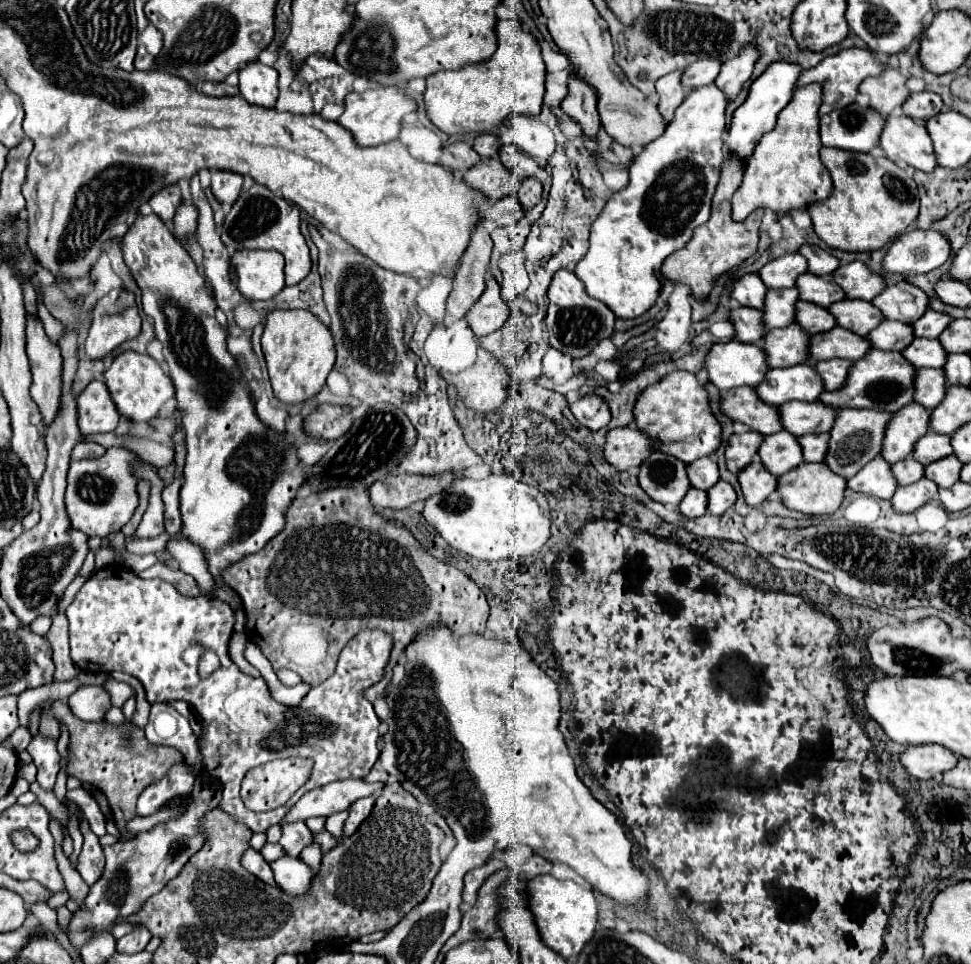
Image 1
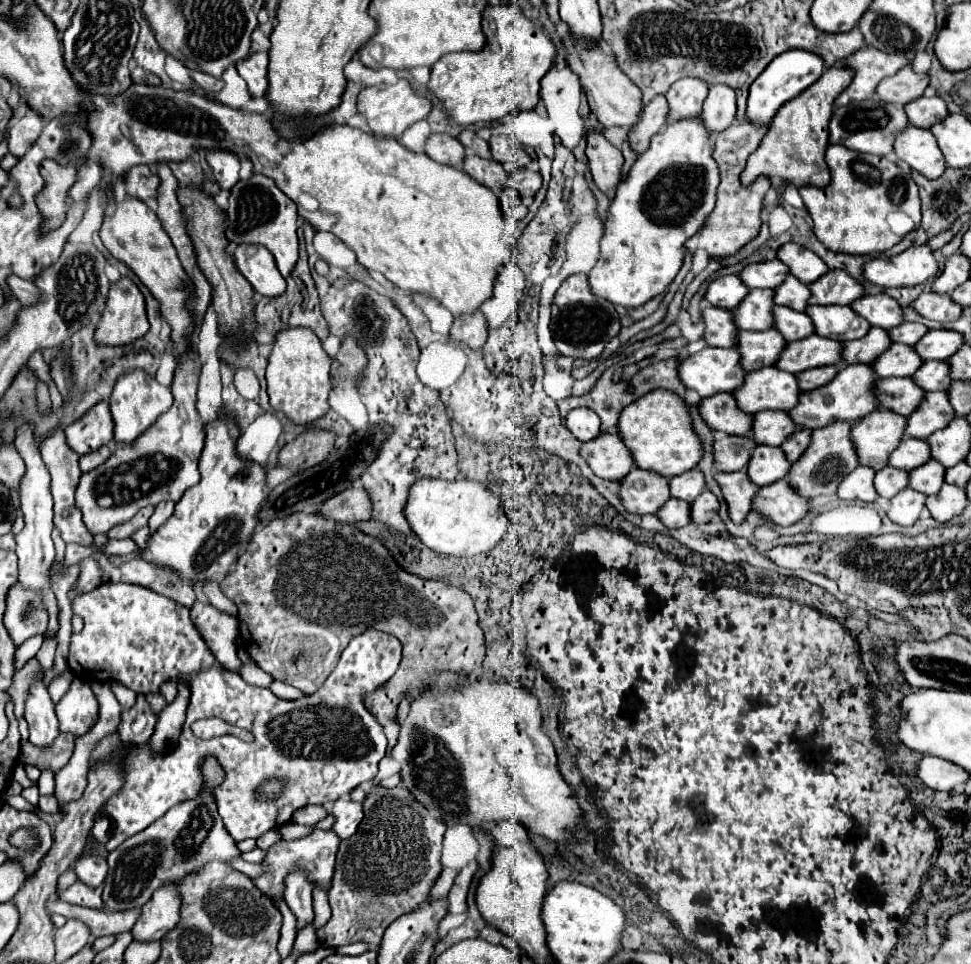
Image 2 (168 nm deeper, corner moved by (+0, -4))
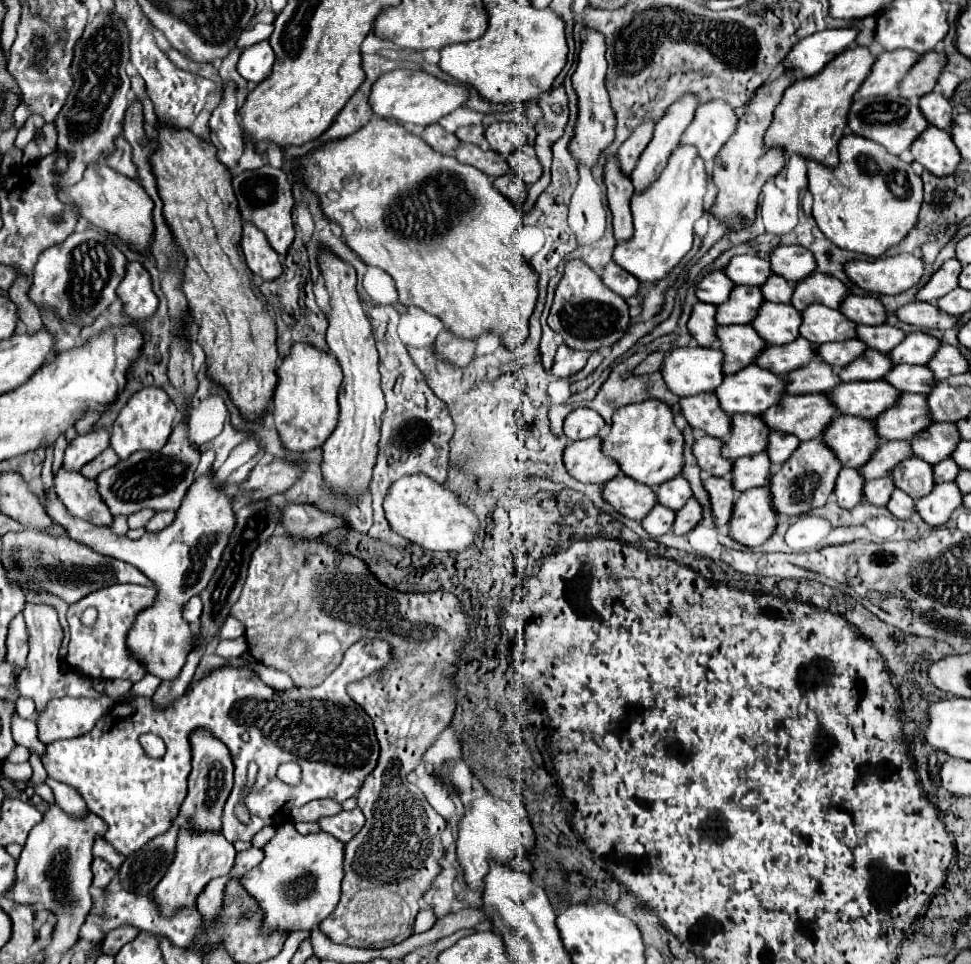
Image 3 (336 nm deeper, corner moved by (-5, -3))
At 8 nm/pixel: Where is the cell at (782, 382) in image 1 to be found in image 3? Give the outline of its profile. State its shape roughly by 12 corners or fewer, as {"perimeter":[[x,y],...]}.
{"perimeter":[[746,366],[724,376],[716,396],[726,414],[778,406],[786,382]]}

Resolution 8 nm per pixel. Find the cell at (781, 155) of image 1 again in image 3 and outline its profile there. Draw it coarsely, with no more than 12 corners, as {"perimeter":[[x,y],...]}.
{"perimeter":[[856,46],[790,84],[764,146],[836,168],[852,96],[874,56]]}

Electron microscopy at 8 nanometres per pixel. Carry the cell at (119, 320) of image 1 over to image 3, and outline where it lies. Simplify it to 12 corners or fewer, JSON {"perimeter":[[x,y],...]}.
{"perimeter":[[140,262],[126,266],[118,286],[124,314],[142,322],[154,314],[158,298]]}

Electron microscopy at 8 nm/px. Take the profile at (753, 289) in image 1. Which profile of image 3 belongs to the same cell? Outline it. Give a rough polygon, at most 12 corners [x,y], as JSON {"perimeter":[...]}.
{"perimeter":[[724,272],[708,274],[696,288],[700,302],[722,304],[734,282]]}

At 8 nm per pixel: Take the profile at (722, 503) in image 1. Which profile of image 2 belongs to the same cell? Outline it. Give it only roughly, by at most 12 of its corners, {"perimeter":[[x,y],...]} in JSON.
{"perimeter":[[705,489],[691,503],[691,523],[717,517],[719,501]]}

